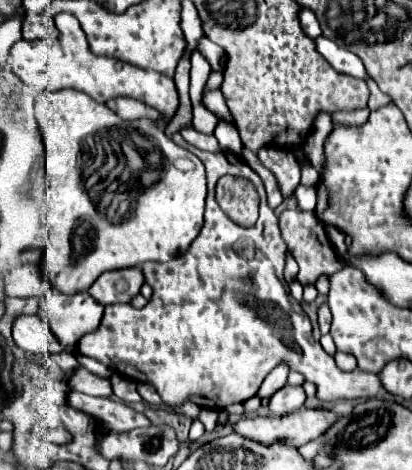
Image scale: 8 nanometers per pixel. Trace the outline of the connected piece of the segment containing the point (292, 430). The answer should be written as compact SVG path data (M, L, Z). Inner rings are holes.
M299 408L285 416L253 416L243 418L235 424L235 432L249 436L251 440L265 440L265 444L277 440L289 440L301 448L309 440L325 434L327 428L337 420L335 412L323 408Z

